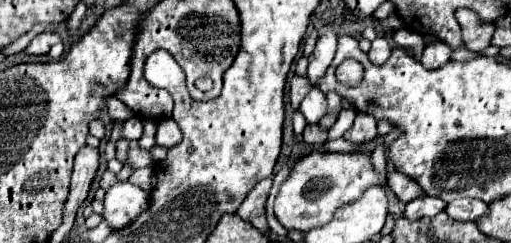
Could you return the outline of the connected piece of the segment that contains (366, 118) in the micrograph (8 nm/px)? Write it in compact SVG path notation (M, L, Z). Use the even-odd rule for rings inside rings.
M358 115L354 125L344 133L344 139L350 143L368 143L376 137L376 119L370 115Z

